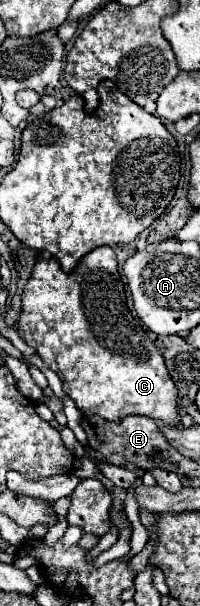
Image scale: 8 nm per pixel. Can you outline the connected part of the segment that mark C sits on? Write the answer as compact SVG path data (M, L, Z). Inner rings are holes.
M101 246L101 248L95 248L91 250L87 256L83 256L77 264L77 268L73 272L63 272L59 262L55 258L43 258L35 264L33 268L33 274L31 278L27 280L25 288L23 288L23 310L21 310L21 316L19 316L19 336L31 346L37 350L37 354L43 358L43 362L61 378L63 382L63 392L67 396L71 396L77 404L77 408L85 414L99 414L101 418L105 420L121 420L129 414L141 414L141 416L149 416L149 418L155 418L155 420L163 420L165 424L171 424L171 426L177 426L179 424L179 414L177 414L177 388L163 364L163 356L161 352L155 348L155 344L149 340L147 332L143 328L139 328L139 322L131 316L127 304L125 304L125 288L123 288L123 282L121 282L121 276L119 276L119 270L117 270L117 260L115 260L115 252L113 248L109 246Z

